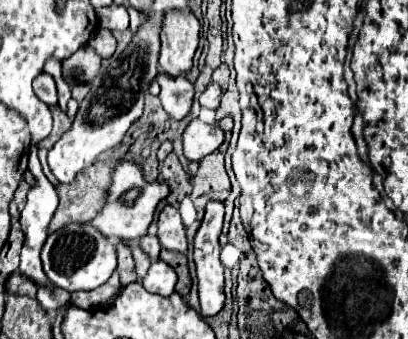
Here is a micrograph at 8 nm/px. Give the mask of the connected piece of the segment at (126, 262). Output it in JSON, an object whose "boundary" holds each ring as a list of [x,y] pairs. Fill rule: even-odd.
{"boundary":[[[120,241],[116,245],[116,251],[118,251],[118,273],[120,273],[122,285],[128,285],[128,283],[138,281],[138,275],[134,271],[134,259],[130,255],[130,249]]]}

